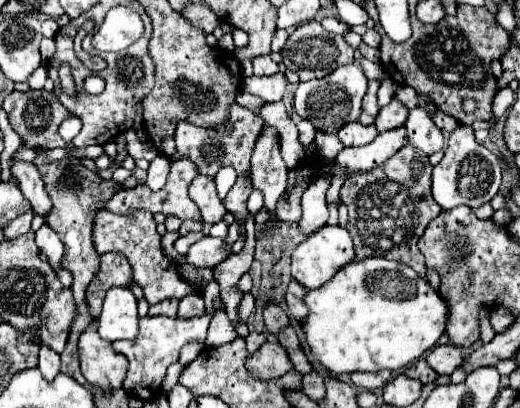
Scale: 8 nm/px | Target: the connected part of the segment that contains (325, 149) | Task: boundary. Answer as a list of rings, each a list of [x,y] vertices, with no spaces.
[[[315,131],[315,145],[317,145],[319,155],[321,157],[327,157],[331,161],[343,149],[343,143],[335,135],[329,135],[325,131]]]

